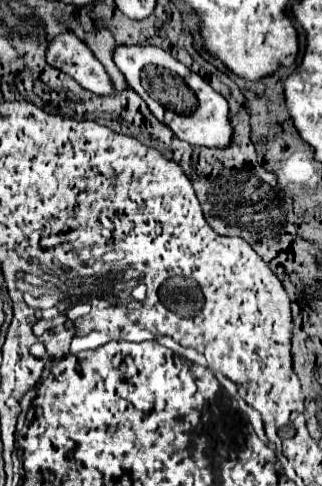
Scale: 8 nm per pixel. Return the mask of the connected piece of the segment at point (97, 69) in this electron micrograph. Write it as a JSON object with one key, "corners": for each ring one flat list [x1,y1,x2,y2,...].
{"corners":[[71,33,59,35,49,43,47,61,97,97,109,97,115,93,115,87,109,81,101,61]]}

